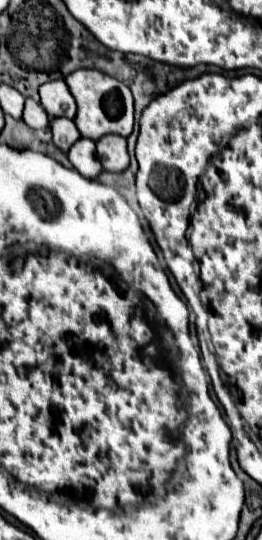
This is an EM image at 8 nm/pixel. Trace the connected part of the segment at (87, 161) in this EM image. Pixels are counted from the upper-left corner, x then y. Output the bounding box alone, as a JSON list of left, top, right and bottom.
[69,137,101,179]

